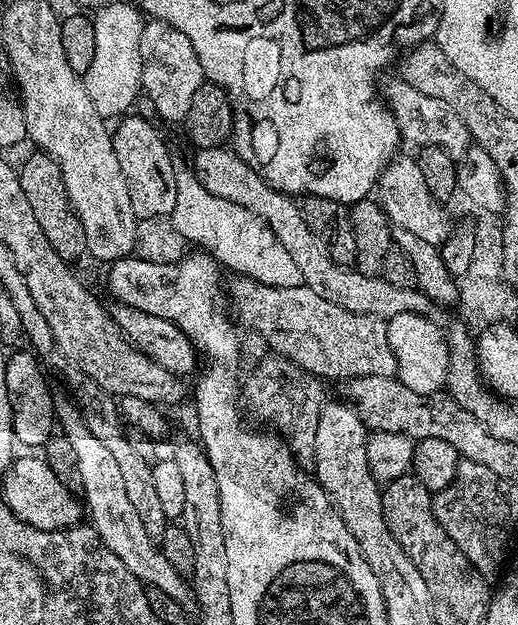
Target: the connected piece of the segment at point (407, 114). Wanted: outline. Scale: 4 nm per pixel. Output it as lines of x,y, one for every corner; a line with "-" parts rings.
403,78
384,81
383,99
389,108
389,113
395,118
395,122
401,131
402,141
409,140
416,146
439,146
439,150
447,150
451,158
460,161
470,150
471,137
467,126
463,126
463,118
447,106
447,102
439,102
439,98
427,98
427,94
419,94
415,86
411,86

